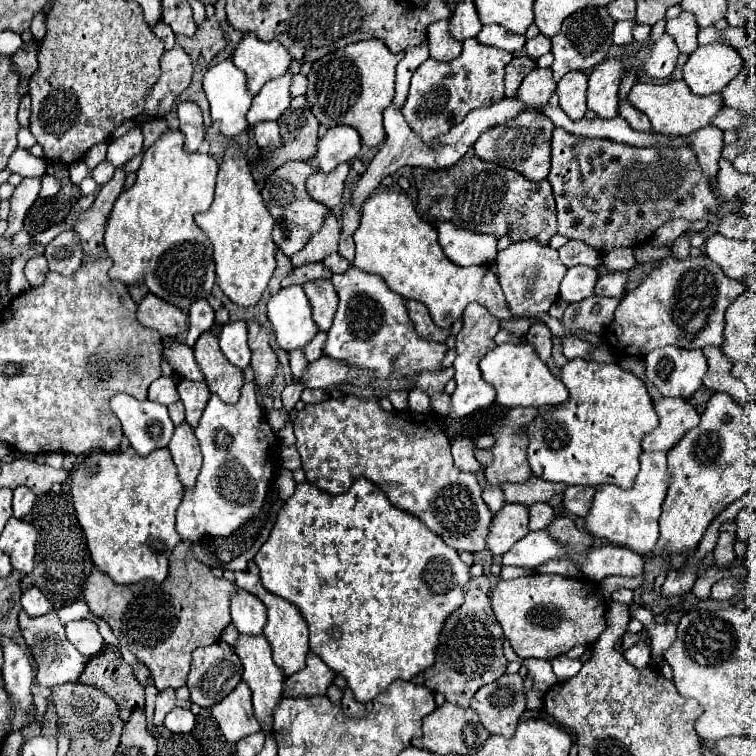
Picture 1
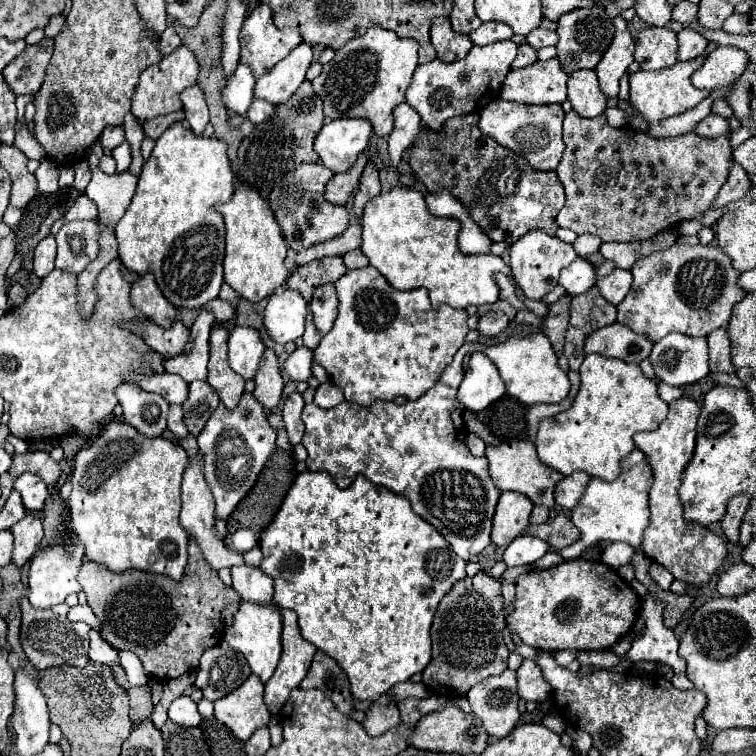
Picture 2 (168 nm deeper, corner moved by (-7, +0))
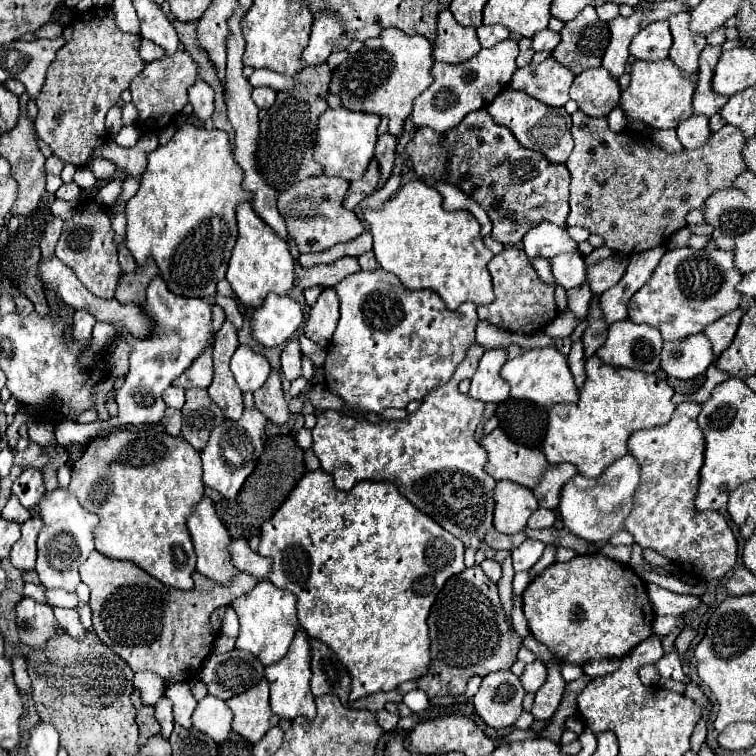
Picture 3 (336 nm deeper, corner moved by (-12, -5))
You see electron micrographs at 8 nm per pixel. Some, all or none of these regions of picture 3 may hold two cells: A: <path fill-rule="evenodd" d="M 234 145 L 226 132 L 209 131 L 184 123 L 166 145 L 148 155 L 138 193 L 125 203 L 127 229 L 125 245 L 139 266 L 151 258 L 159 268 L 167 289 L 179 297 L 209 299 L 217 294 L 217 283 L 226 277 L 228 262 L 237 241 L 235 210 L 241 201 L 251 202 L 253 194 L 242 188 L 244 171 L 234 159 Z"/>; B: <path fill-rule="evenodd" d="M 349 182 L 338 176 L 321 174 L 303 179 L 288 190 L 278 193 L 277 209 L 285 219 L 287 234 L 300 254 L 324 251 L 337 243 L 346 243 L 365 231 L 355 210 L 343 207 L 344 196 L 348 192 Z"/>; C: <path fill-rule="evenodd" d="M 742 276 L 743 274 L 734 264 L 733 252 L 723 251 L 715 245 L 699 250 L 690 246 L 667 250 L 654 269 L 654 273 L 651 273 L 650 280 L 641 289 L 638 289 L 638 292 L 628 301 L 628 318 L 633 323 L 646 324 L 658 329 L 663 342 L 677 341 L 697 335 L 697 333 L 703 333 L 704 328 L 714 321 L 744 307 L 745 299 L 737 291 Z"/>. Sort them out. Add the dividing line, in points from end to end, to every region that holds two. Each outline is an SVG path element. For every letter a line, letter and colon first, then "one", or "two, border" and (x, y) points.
A: one
B: one
C: one

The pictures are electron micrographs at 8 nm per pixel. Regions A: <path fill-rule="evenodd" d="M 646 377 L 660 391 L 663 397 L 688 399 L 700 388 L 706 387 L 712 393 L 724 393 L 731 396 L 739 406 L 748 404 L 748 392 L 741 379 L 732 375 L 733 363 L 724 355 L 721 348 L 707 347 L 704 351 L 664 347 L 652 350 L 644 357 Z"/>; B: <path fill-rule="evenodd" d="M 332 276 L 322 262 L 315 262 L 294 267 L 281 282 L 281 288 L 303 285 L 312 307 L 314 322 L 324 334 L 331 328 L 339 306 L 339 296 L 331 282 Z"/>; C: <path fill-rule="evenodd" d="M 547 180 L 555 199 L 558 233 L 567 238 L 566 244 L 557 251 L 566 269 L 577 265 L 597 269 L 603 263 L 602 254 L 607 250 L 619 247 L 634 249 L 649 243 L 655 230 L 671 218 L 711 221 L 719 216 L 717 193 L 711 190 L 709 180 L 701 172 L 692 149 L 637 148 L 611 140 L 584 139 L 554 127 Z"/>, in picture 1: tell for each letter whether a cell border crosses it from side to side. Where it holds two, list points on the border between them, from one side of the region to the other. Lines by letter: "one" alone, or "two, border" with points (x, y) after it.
A: two, border (703, 351), (706, 360), (706, 370), (702, 378), (703, 386)
B: two, border (330, 279), (320, 277), (302, 284)
C: two, border (567, 240), (577, 239), (584, 241), (601, 254)

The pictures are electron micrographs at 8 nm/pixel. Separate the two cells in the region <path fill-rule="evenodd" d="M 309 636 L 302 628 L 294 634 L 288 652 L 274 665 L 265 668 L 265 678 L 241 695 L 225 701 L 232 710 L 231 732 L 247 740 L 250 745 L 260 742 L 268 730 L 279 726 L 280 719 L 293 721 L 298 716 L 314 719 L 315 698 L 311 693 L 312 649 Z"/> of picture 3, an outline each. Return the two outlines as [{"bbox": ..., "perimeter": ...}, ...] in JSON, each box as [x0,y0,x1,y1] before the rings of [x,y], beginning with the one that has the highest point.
[{"bbox":[265,628,316,721],"perimeter":[[[298,628],[285,656],[276,664],[265,668],[265,679],[269,683],[269,705],[272,712],[280,719],[293,721],[298,716],[304,716],[311,720],[316,716],[315,698],[311,693],[310,685],[312,649],[309,640],[308,634],[302,628]]]},{"bbox":[225,678,280,745],"perimeter":[[[265,678],[225,703],[233,713],[231,732],[250,745],[260,742],[268,730],[279,726],[280,717],[269,705],[269,683]]]}]

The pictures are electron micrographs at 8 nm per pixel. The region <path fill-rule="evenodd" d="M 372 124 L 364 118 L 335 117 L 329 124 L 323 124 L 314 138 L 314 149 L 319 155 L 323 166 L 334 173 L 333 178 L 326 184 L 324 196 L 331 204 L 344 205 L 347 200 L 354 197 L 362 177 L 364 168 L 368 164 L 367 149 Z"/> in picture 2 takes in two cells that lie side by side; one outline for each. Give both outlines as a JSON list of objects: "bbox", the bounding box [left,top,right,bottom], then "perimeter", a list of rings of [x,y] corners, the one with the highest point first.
[{"bbox":[314,117,372,174],"perimeter":[[[335,117],[323,124],[314,138],[314,149],[323,166],[334,174],[348,172],[361,153],[367,152],[372,124],[364,118]]]},{"bbox":[324,152,368,205],"perimeter":[[[367,152],[361,153],[348,172],[334,174],[333,178],[326,184],[324,193],[326,200],[331,202],[331,204],[344,205],[347,200],[354,197],[364,168],[368,164],[368,159]]]}]

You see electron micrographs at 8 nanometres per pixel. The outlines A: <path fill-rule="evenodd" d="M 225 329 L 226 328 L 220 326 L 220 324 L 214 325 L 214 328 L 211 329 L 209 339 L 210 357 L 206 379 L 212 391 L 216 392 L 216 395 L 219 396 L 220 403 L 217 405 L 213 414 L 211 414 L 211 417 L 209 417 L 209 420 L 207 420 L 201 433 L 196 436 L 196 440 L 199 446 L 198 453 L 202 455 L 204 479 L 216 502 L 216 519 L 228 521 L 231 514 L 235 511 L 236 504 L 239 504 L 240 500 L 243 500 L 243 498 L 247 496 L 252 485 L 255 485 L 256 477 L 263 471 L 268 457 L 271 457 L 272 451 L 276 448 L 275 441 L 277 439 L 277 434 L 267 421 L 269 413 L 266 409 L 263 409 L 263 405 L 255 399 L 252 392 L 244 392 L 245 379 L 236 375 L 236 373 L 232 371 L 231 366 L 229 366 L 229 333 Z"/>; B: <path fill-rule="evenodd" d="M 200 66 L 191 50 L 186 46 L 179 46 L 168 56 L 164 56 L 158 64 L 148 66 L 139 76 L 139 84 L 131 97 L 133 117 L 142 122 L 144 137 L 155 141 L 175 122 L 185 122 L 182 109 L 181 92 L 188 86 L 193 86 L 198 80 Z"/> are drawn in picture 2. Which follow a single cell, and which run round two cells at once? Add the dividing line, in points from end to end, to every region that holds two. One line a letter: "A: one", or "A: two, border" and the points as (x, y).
A: two, border (244, 392), (233, 409), (229, 409), (220, 403)
B: two, border (182, 109), (170, 111), (142, 122)

